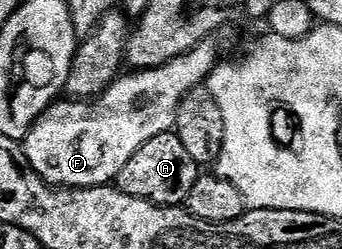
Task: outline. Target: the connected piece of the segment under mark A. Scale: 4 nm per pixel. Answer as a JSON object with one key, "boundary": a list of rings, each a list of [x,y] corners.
{"boundary":[[[175,132],[163,135],[157,135],[154,139],[147,140],[145,144],[134,156],[124,165],[123,170],[119,172],[115,179],[117,189],[127,192],[127,196],[136,198],[146,198],[156,206],[180,206],[188,200],[188,194],[191,192],[199,177],[199,167],[195,160],[187,153],[187,148],[183,148],[183,140]]]}

